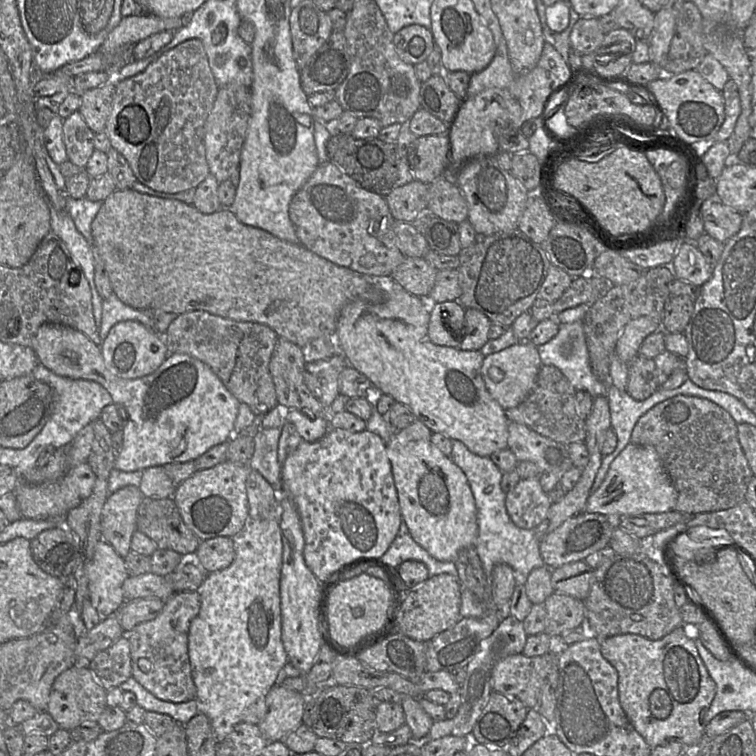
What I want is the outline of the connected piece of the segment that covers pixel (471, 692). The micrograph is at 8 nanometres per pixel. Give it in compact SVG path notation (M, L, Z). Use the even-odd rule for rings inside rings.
M509 615L493 633L484 639L478 652L466 666L466 677L460 687L461 705L452 719L434 721L426 740L436 740L445 736L471 736L477 719L491 694L491 675L494 666L507 656L522 653L527 640L523 622Z

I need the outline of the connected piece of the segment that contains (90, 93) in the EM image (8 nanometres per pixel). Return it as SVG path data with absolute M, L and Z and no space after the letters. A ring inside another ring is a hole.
M113 81L81 93L81 105L78 111L95 134L105 130L114 93Z

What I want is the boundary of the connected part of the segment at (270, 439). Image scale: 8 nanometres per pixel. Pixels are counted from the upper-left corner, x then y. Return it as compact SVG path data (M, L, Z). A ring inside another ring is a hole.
M261 428L254 436L254 453L248 463L274 487L280 487L281 482L277 454L280 435L281 428Z

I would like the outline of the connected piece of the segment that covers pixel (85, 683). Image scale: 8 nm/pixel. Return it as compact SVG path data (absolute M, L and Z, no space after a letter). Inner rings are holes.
M78 663L62 672L54 681L46 711L61 729L70 731L84 723L97 722L106 704L106 692L87 664Z

